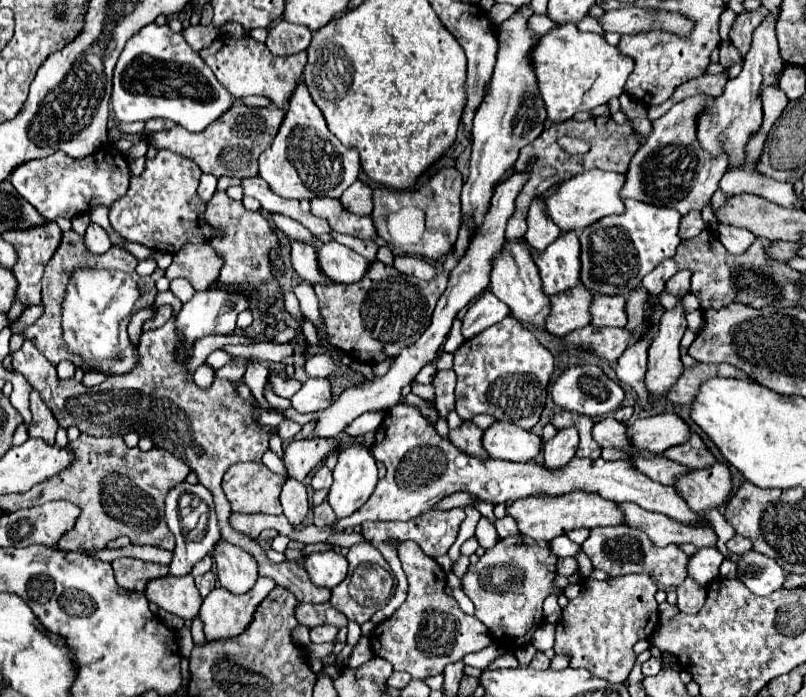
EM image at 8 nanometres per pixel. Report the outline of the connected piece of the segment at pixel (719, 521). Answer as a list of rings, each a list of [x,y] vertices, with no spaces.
[[[710,509],[706,511],[705,517],[712,523],[712,527],[714,527],[714,531],[718,537],[716,544],[718,550],[724,555],[725,558],[737,563],[739,561],[739,557],[730,553],[725,546],[727,540],[734,536],[734,528],[725,520],[718,509]]]

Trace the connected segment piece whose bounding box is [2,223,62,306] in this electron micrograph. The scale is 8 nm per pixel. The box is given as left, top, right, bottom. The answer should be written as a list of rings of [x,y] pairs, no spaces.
[[[46,223],[38,229],[26,229],[26,231],[16,231],[16,233],[2,233],[2,239],[12,243],[18,249],[18,263],[14,265],[12,273],[18,279],[18,289],[16,297],[27,306],[37,305],[41,303],[41,280],[42,273],[46,263],[50,261],[50,257],[54,255],[58,243],[60,243],[62,231],[56,223]]]

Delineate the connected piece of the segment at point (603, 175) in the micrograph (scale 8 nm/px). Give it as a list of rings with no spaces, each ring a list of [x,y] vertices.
[[[590,169],[586,173],[580,173],[572,179],[564,181],[552,197],[546,197],[548,215],[566,233],[566,231],[584,229],[584,227],[600,221],[606,215],[624,213],[624,201],[620,197],[624,183],[626,183],[624,173],[610,173],[610,171],[600,171],[600,169]]]

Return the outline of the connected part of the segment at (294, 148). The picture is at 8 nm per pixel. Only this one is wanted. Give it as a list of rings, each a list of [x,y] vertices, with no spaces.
[[[304,83],[298,85],[298,89],[294,91],[290,103],[288,103],[288,111],[284,117],[284,123],[272,143],[270,149],[266,149],[260,155],[260,177],[270,185],[270,189],[286,199],[314,199],[314,197],[334,197],[340,199],[340,195],[358,179],[360,173],[360,157],[356,149],[350,149],[346,145],[342,145],[326,127],[326,121],[322,117],[322,111],[318,109],[318,105],[314,105],[308,89]]]

